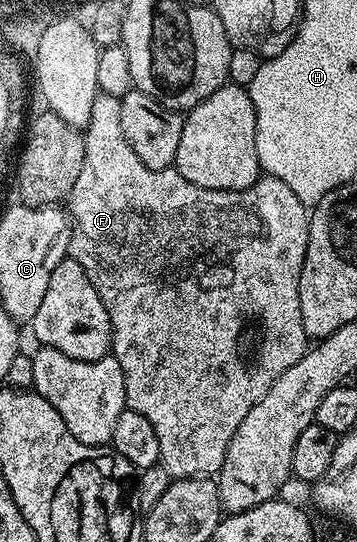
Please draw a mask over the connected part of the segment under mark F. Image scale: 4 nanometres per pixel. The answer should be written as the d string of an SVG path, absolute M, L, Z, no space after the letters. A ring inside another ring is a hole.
M98 93L93 100L93 112L89 112L89 124L85 127L83 143L85 144L85 164L81 164L81 176L77 176L77 184L73 184L73 192L65 200L65 210L71 223L71 247L69 257L77 260L81 268L85 268L85 276L97 288L97 296L101 296L101 304L105 304L105 312L109 312L111 321L110 353L121 364L121 372L125 376L125 396L127 409L141 412L149 424L153 424L153 432L157 432L157 444L161 444L159 460L161 465L176 478L206 478L218 475L223 466L225 452L229 448L229 440L233 440L233 432L241 428L241 420L249 416L249 408L269 392L269 388L301 356L309 349L309 339L301 324L301 300L299 299L299 277L305 264L305 252L309 244L309 207L283 181L270 176L261 176L249 188L244 190L214 190L213 188L197 188L197 184L189 184L181 172L173 168L150 170L141 160L137 160L137 152L129 148L129 140L125 140L125 132L121 132L121 104L117 96ZM243 322L255 322L259 329L259 347L255 350L255 363L246 366L239 355L239 337L243 334Z

